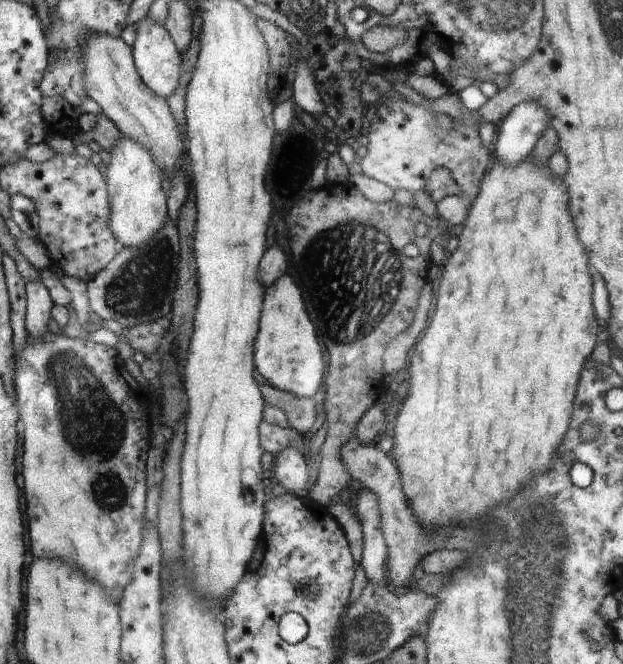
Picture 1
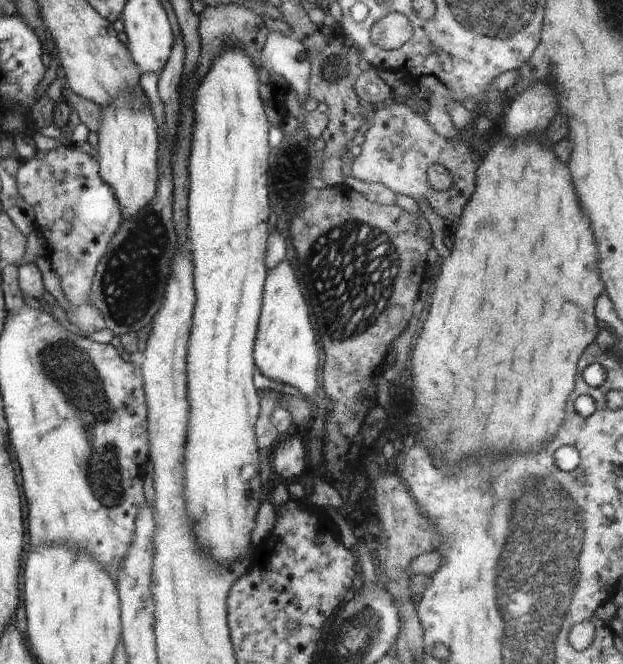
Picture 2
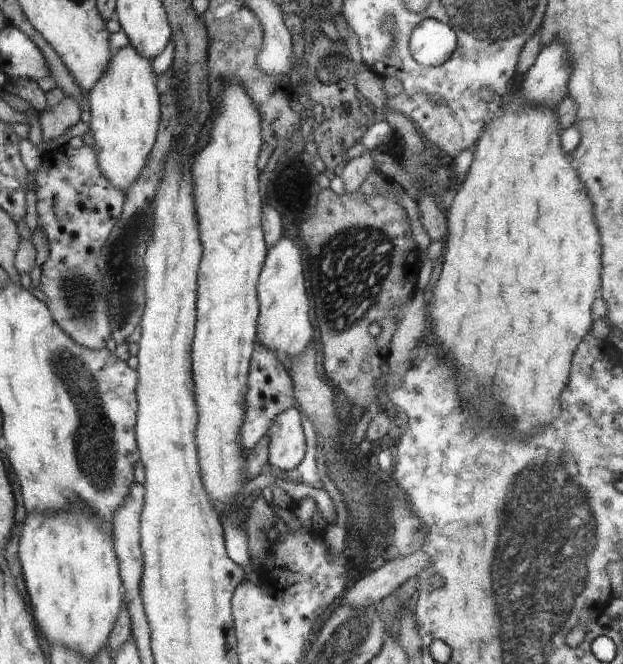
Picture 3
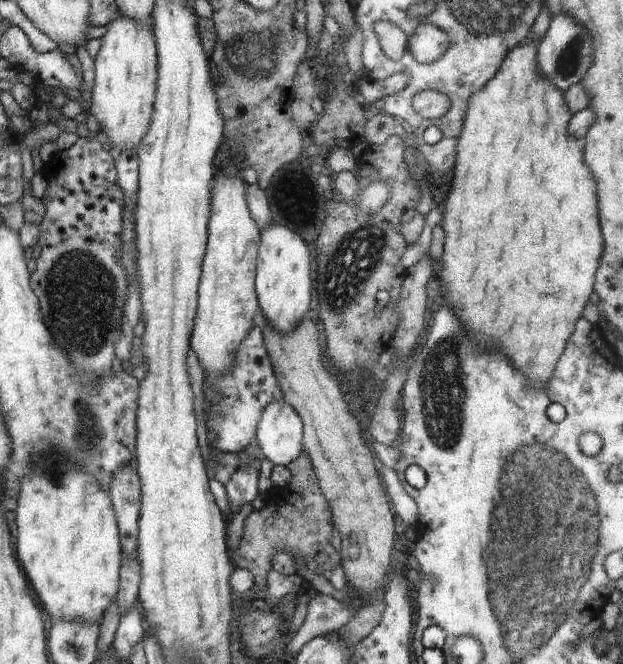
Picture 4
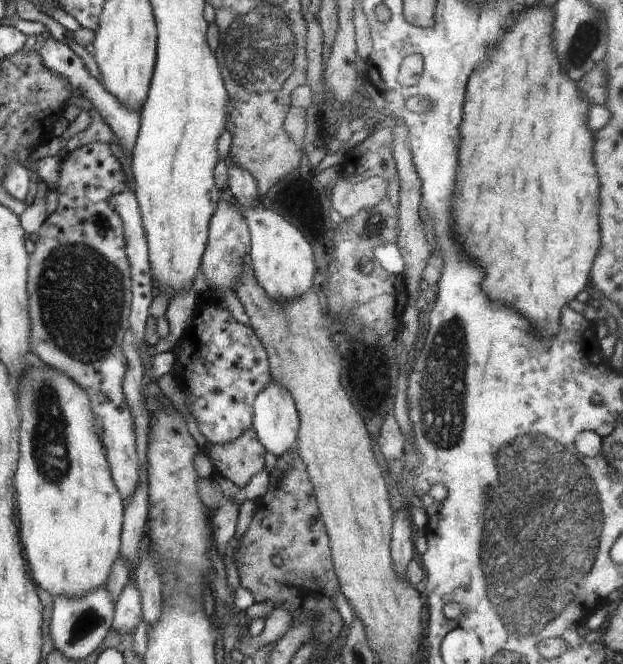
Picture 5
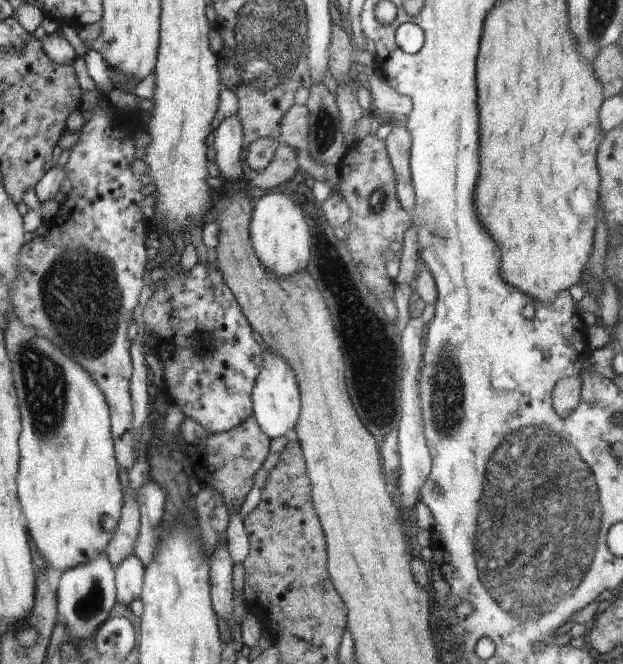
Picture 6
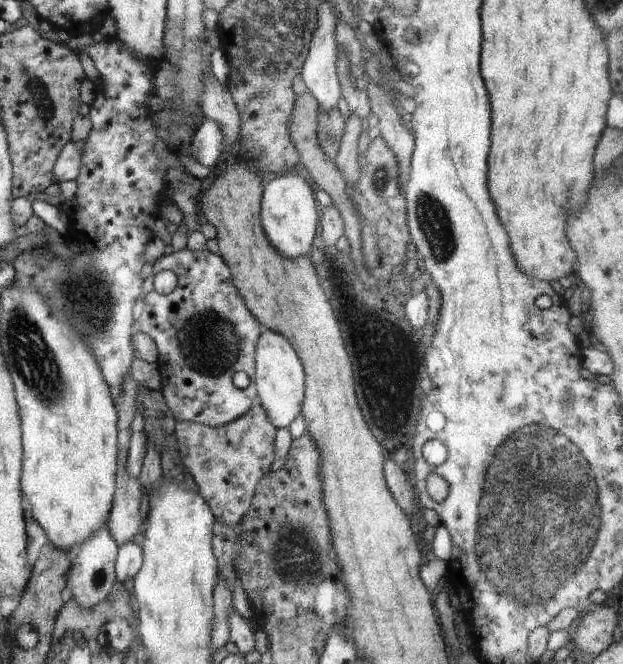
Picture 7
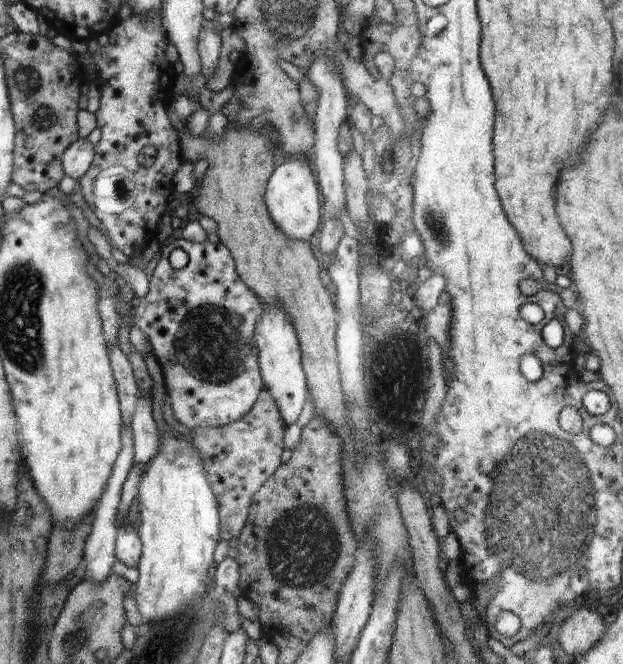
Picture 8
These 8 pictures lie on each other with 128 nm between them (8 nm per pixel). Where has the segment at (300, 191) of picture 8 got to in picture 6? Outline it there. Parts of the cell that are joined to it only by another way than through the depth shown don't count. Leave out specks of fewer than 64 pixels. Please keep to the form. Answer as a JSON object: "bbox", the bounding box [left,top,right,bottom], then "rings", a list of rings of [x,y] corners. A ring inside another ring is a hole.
{"bbox":[250,193,312,278],"rings":[[[267,193],[256,200],[250,220],[250,240],[262,266],[276,276],[288,278],[305,270],[310,262],[312,236],[308,220],[302,208],[296,206],[292,198],[286,198],[286,194]]]}

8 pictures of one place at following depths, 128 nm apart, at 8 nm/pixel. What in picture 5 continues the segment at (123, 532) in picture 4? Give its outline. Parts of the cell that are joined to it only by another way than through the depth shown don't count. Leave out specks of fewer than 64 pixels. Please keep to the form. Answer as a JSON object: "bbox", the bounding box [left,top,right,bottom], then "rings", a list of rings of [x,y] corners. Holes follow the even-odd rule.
{"bbox":[29,142,140,504],"rings":[[[92,142],[69,152],[62,158],[60,180],[58,180],[58,186],[54,188],[58,194],[58,208],[53,214],[47,216],[40,226],[37,233],[38,240],[30,254],[29,317],[30,328],[32,328],[30,352],[46,364],[54,366],[56,370],[60,370],[62,374],[70,376],[70,380],[74,380],[88,394],[92,412],[101,423],[102,444],[106,450],[106,460],[112,470],[112,480],[124,504],[132,500],[140,482],[135,426],[122,388],[126,368],[128,368],[123,350],[123,337],[129,328],[133,295],[124,222],[111,206],[110,200],[120,195],[120,192],[124,192],[124,188],[128,188],[128,180],[121,162],[112,154],[110,144]]]}

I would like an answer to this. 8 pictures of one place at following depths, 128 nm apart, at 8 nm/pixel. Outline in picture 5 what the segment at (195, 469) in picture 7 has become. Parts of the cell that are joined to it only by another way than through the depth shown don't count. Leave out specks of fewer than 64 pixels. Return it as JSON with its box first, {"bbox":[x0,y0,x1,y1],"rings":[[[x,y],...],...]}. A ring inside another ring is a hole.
{"bbox":[196,427,267,488],"rings":[[[253,427],[233,442],[220,445],[207,442],[206,448],[198,444],[196,446],[198,446],[198,454],[210,458],[213,472],[222,474],[238,488],[246,487],[265,466],[267,451],[258,440]]]}

